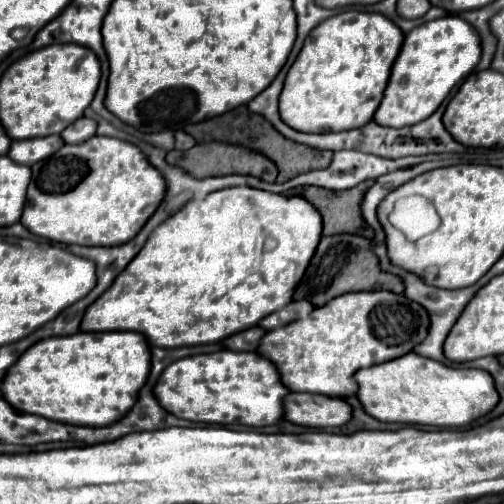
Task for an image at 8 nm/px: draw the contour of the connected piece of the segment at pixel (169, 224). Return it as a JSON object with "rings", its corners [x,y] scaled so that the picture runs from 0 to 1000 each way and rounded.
{"rings":[[[456,371],[456,375],[437,375],[425,379],[417,387],[409,387],[401,399],[385,395],[377,403],[369,403],[353,423],[345,423],[341,431],[333,431],[317,450],[310,450],[310,458],[294,470],[290,486],[278,494],[278,502],[254,522],[254,530],[246,534],[246,542],[238,542],[226,562],[171,613],[167,633],[159,643],[159,657],[167,659],[212,659],[212,657],[270,657],[282,661],[298,685],[310,688],[377,688],[377,685],[405,685],[405,681],[429,681],[440,677],[472,657],[484,657],[492,649],[508,649],[516,633],[524,633],[528,625],[567,609],[579,597],[579,581],[591,565],[591,558],[599,554],[623,498],[627,486],[635,478],[639,466],[639,431],[635,423],[599,391],[560,391],[548,383],[532,383],[532,379],[512,379],[500,371]]]}

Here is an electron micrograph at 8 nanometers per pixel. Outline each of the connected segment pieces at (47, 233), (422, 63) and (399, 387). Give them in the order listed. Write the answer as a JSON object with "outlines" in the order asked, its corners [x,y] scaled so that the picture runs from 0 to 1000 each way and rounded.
{"outlines":[[[[187,268],[155,288],[127,288],[119,300],[63,327],[63,355],[56,367],[52,411],[40,442],[67,466],[111,478],[111,482],[151,482],[175,490],[218,490],[254,482],[270,470],[278,450],[298,435],[310,411],[321,403],[329,379],[325,351],[290,319],[286,304],[254,284],[226,272]]],[[[889,30],[817,58],[782,121],[762,196],[742,224],[742,240],[762,252],[810,252],[849,236],[893,188],[901,169],[925,157],[952,121],[952,73],[944,58],[913,34]]],[[[810,700],[794,712],[774,712],[770,720],[714,732],[702,744],[710,768],[706,784],[734,827],[766,839],[817,839],[817,843],[857,843],[857,847],[921,847],[948,827],[964,823],[988,800],[976,748],[956,732],[905,732],[885,728],[861,712],[833,708],[829,700]]]]}

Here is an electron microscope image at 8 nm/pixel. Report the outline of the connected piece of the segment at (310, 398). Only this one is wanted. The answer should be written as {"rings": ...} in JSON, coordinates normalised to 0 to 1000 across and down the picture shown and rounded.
{"rings":[[[571,780],[560,796],[563,831],[603,847],[675,847],[694,835],[698,812],[679,792],[651,792],[647,784]]]}

